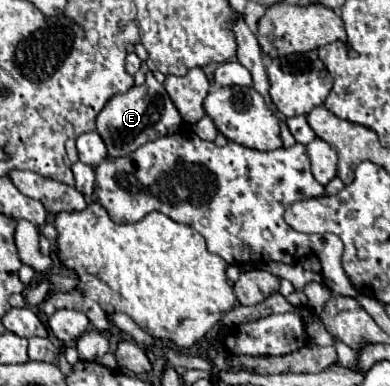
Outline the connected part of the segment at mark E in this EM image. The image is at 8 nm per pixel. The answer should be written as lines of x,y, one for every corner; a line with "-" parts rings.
152,72
146,74
146,82
142,86
132,86
128,92
112,96
112,100
108,100
108,104
96,116
96,130
108,148
108,158
126,156
140,148
144,142
178,132
180,126
182,126
180,112
176,110
168,92
154,78

